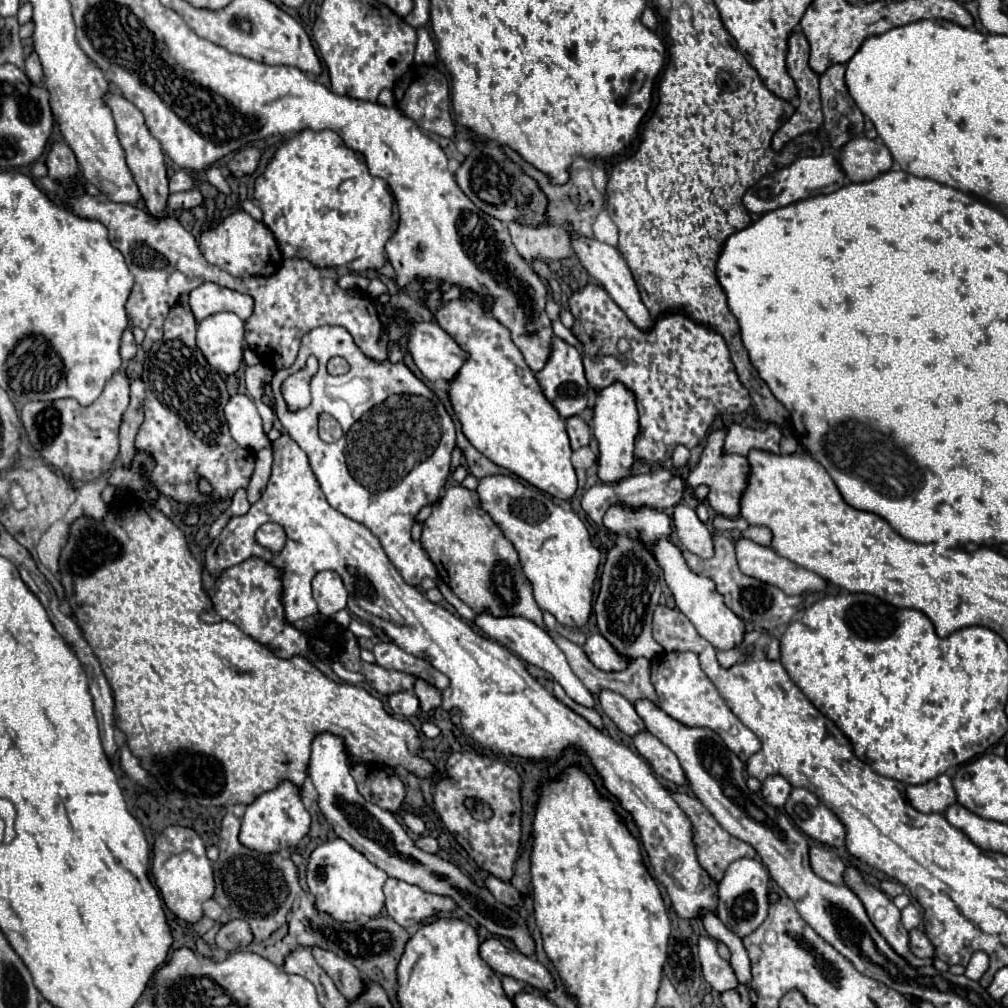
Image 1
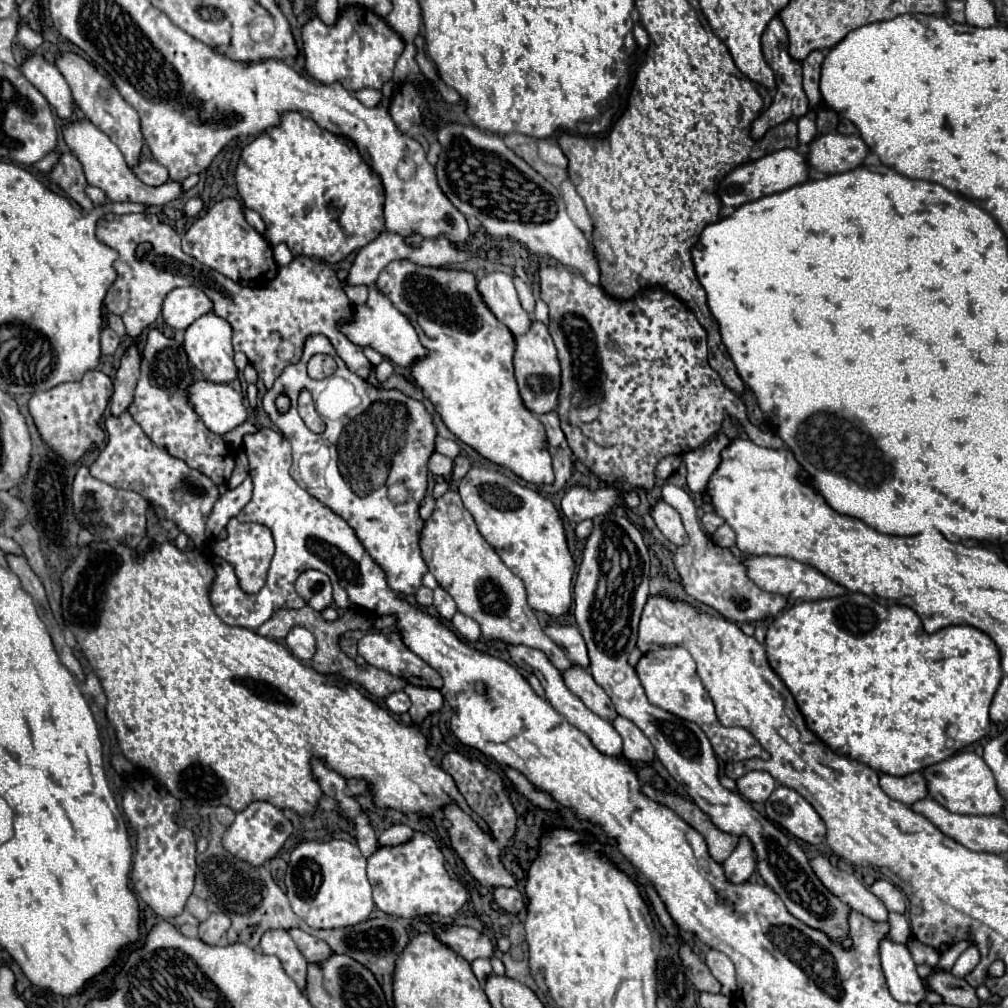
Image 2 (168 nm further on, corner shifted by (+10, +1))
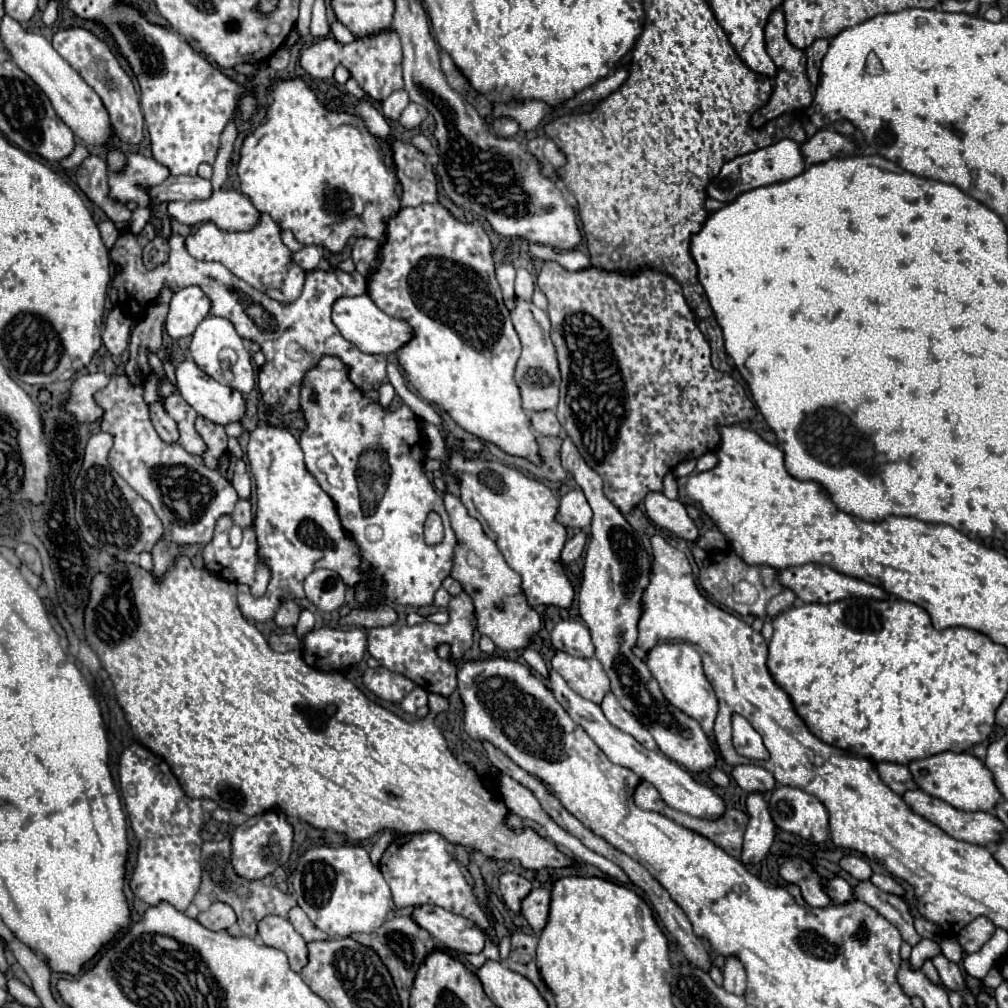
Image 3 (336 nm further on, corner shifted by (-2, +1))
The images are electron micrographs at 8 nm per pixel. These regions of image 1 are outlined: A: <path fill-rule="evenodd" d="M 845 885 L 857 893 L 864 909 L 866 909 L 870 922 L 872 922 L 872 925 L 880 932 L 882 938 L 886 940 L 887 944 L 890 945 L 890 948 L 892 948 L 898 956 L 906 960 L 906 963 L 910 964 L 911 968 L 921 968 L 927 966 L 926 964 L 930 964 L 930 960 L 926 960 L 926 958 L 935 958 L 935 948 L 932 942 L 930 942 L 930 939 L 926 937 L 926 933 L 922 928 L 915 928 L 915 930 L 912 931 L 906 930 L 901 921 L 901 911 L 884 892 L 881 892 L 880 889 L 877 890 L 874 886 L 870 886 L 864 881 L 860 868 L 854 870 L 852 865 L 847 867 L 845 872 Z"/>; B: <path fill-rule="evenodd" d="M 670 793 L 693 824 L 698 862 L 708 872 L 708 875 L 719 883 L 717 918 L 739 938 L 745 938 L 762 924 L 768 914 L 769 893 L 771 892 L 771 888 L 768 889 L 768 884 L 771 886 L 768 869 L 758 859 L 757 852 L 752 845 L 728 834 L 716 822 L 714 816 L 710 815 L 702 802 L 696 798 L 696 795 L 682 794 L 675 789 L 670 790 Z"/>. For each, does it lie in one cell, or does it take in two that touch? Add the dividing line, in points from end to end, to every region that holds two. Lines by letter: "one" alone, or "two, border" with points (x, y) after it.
A: two, border (909, 931), (909, 949), (917, 957), (925, 958)
B: two, border (756, 857), (744, 856), (736, 859), (725, 870), (719, 882)

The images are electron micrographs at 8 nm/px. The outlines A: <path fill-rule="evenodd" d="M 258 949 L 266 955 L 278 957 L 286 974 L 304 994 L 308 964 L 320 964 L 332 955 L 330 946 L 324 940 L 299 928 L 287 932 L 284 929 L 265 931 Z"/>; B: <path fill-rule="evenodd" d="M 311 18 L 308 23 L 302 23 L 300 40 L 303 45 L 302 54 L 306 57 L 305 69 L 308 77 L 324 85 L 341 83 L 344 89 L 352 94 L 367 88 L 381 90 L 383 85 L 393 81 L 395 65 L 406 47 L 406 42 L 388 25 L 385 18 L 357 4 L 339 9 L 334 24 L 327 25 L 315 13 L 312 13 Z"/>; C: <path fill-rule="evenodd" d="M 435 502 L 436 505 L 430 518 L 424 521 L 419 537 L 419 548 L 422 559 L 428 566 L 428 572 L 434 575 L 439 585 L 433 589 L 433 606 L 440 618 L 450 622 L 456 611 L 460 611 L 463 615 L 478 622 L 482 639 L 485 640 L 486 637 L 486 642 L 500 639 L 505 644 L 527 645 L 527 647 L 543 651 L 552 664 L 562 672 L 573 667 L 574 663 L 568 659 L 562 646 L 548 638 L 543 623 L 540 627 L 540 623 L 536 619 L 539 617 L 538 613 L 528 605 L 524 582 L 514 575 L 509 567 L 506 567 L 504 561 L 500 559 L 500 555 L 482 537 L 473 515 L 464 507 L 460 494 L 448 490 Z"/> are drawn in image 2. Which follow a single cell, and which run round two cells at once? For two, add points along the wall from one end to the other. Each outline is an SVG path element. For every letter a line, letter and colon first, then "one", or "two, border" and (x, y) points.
A: two, border (288, 932), (295, 946), (308, 963)
B: one
C: two, border (439, 585), (453, 600), (457, 610)

